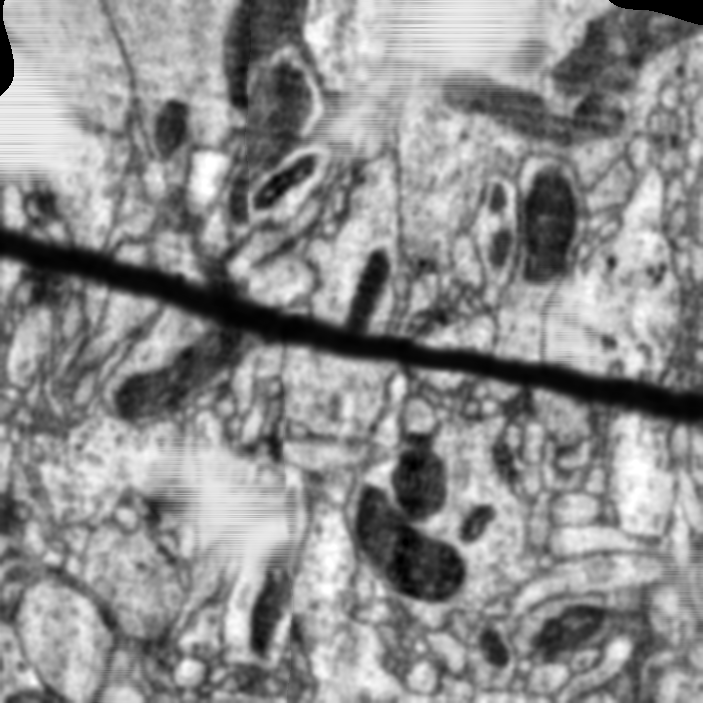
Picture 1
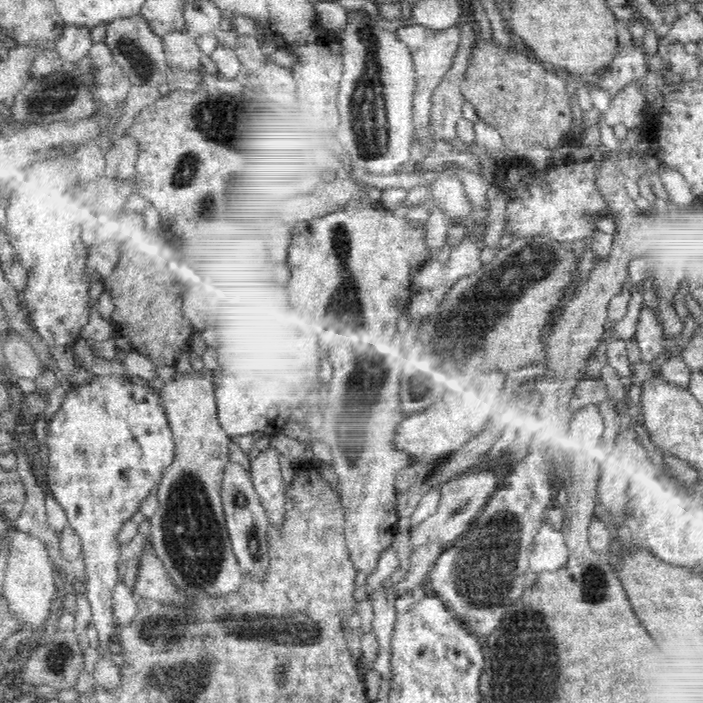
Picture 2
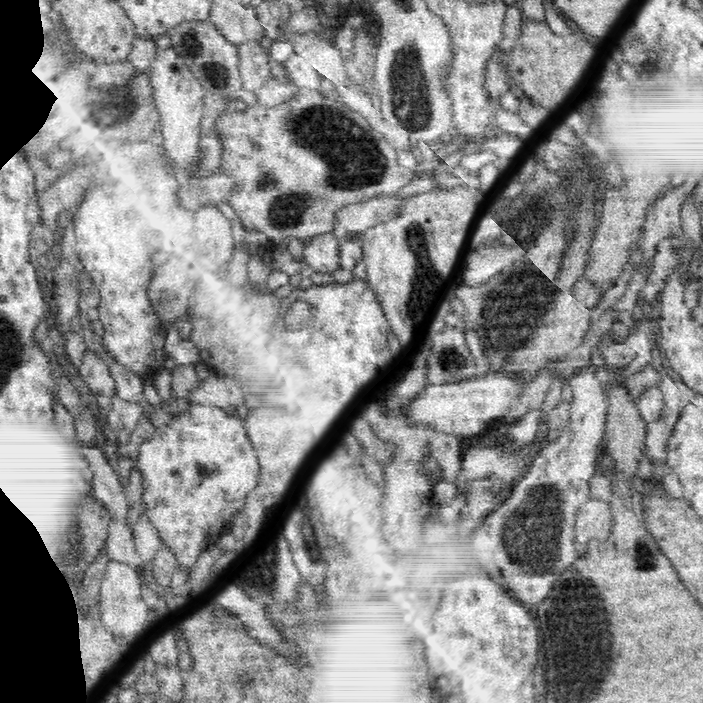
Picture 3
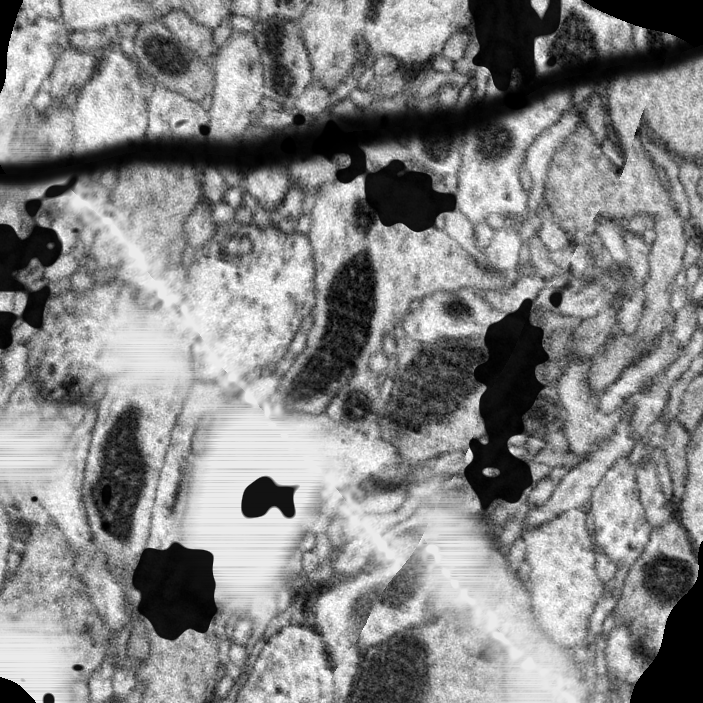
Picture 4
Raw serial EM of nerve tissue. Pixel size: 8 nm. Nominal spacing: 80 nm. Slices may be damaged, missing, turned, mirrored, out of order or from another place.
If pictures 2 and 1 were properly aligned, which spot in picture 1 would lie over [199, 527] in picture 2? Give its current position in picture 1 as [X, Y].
[540, 219]

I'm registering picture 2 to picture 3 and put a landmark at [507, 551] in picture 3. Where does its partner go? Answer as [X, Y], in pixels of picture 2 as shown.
[463, 583]

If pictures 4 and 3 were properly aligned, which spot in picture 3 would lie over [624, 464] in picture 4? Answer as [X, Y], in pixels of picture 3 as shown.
[678, 308]

